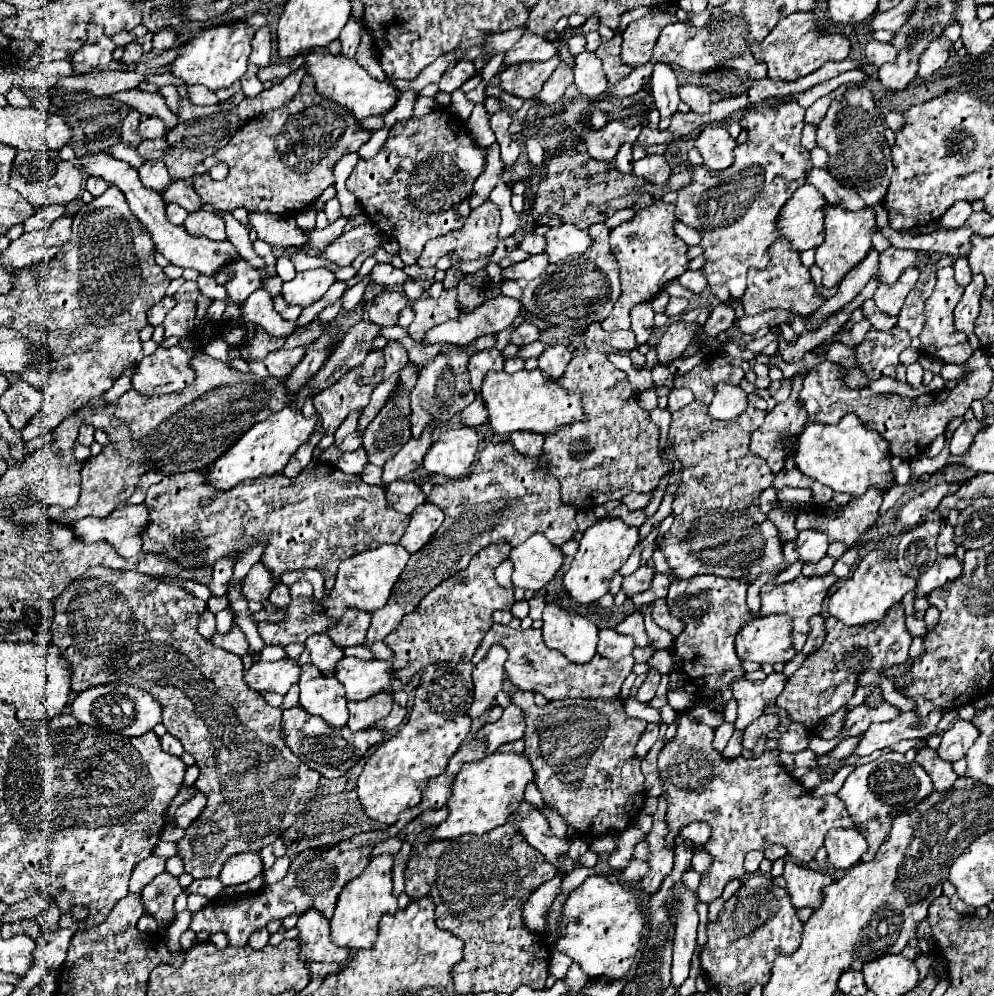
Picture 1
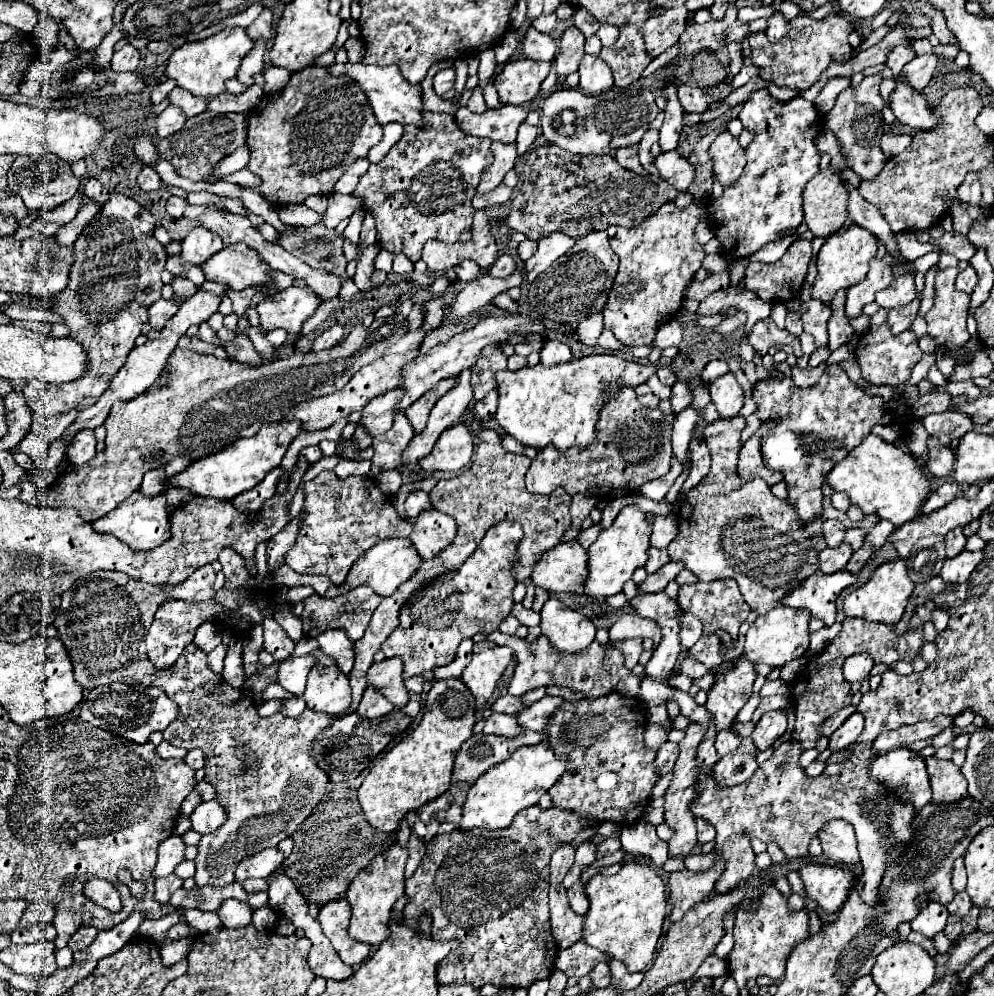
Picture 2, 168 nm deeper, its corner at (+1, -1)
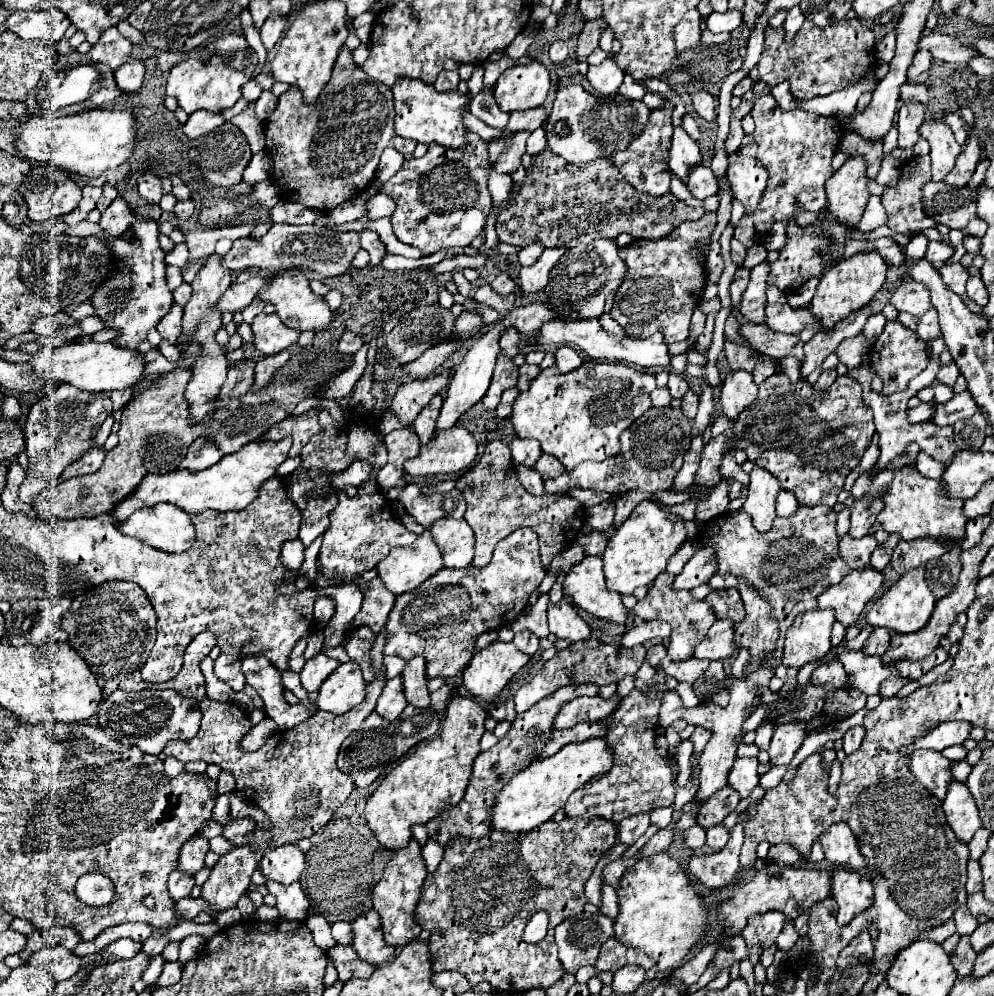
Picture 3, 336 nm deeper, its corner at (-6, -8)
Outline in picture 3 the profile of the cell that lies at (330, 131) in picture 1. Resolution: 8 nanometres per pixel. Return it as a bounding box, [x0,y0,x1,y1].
[266,48,416,212]

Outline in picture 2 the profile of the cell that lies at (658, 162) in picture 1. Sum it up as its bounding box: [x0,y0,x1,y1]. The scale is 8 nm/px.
[655,151,695,193]

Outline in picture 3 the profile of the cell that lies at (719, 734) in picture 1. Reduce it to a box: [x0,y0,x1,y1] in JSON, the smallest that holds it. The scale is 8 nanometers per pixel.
[728,758,760,798]

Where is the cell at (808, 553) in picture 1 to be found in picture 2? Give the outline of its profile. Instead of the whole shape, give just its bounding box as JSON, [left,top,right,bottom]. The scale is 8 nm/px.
[823,521,845,547]

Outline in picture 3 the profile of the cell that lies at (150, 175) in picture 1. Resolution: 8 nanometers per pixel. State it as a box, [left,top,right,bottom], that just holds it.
[138,172,162,202]

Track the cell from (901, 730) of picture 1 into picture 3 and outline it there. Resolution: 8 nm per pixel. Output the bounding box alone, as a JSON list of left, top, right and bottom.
[900,722,972,756]

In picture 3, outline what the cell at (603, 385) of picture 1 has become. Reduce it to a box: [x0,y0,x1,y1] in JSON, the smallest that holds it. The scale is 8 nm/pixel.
[534,406,692,496]

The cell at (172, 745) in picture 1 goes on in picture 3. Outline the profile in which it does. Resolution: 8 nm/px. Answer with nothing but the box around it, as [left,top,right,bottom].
[164,756,184,778]

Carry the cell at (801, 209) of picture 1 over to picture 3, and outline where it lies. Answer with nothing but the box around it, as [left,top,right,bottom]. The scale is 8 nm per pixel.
[824,156,870,228]

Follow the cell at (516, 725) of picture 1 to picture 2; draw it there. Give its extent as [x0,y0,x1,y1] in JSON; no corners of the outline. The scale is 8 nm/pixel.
[517,697,563,731]

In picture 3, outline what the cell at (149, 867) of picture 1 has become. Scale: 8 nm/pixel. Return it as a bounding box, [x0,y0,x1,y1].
[176,836,208,874]

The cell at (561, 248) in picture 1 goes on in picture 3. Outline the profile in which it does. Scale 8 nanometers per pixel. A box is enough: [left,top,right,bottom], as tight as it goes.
[520,248,564,294]

